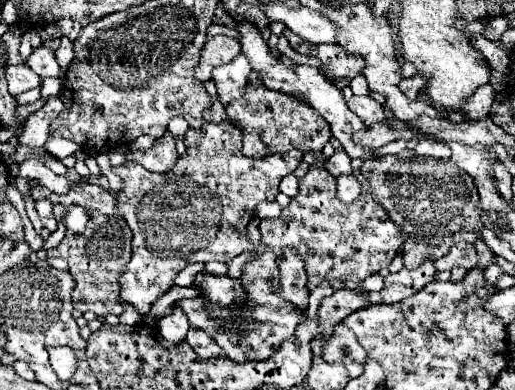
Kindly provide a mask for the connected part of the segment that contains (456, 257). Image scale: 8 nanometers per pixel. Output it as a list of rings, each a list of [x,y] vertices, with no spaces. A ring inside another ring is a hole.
[[[464,241],[456,243],[448,255],[440,257],[434,261],[434,267],[436,271],[452,271],[454,267],[464,267],[464,269],[474,269],[478,263],[478,257],[476,257],[476,249]]]

